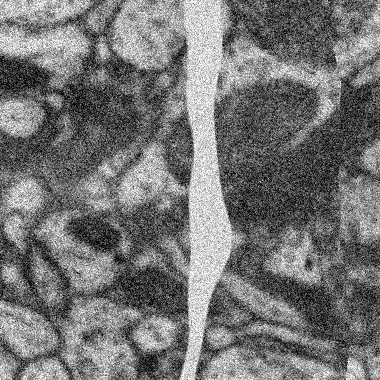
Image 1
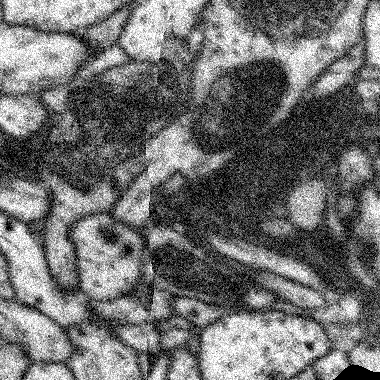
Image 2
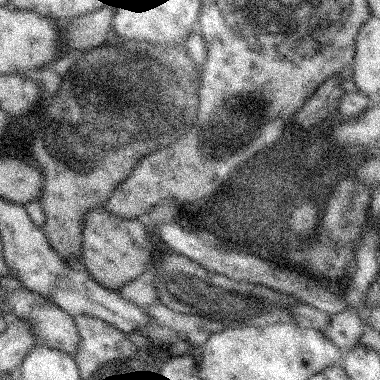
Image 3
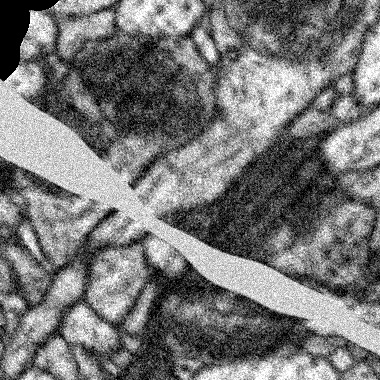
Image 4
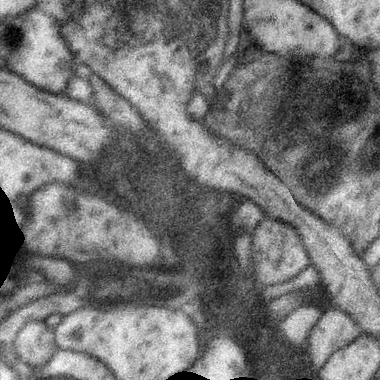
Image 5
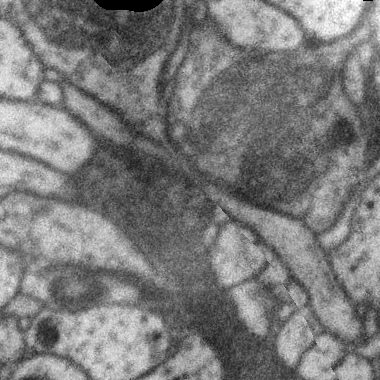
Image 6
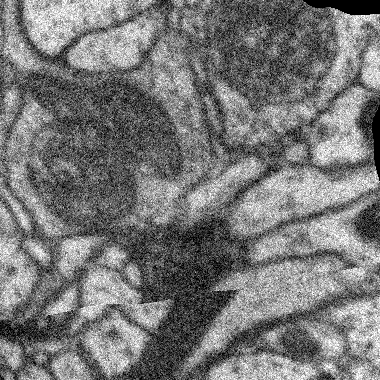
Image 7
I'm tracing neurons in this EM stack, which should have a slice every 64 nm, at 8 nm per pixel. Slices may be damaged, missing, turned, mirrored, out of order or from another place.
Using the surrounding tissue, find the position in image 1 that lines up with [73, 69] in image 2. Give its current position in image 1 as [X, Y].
[60, 65]

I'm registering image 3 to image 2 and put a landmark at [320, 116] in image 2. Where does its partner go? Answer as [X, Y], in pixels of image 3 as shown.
[318, 132]

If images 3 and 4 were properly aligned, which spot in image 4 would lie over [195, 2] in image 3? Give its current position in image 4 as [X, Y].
[204, 3]

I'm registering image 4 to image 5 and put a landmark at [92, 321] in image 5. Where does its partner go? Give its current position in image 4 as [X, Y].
[299, 365]

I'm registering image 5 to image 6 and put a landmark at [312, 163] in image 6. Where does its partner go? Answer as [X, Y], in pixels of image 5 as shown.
[351, 171]

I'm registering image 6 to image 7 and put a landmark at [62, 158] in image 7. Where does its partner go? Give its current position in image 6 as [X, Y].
[307, 141]

